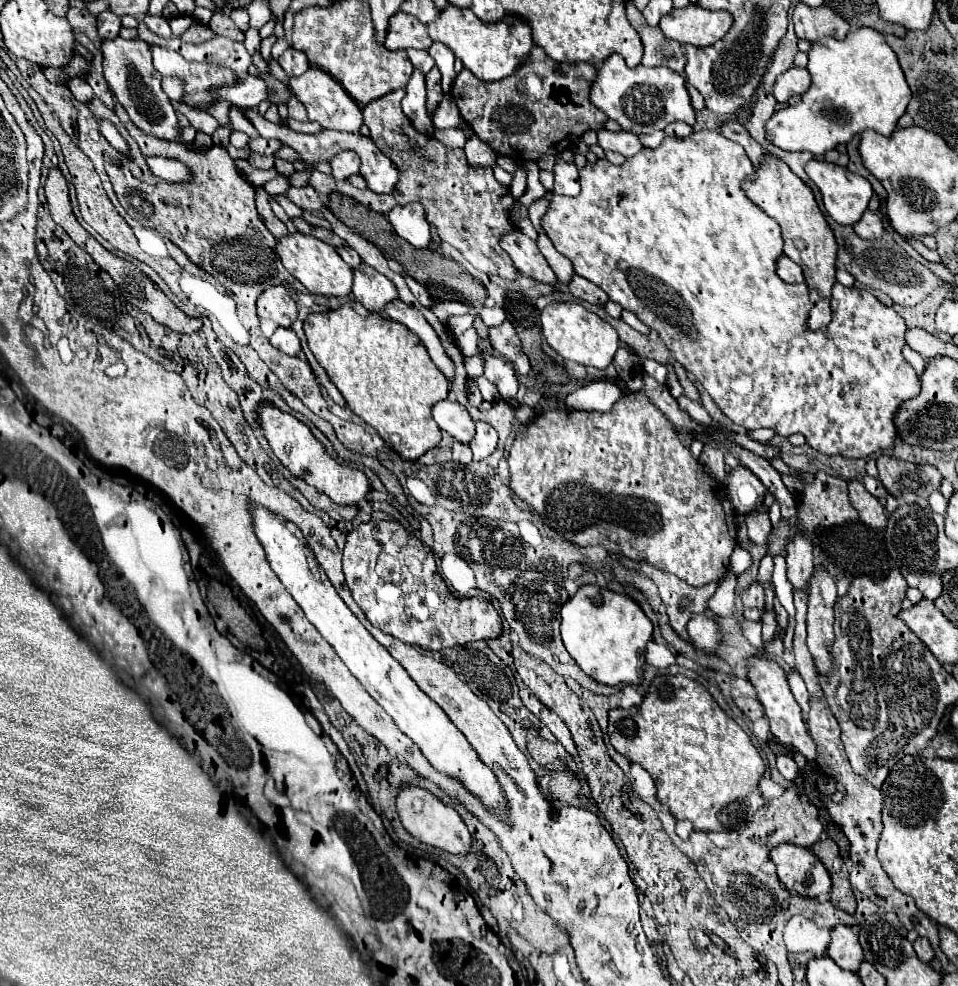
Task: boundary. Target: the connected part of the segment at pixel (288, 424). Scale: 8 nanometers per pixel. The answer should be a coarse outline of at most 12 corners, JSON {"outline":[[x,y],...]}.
{"outline":[[267,403],[261,429],[295,477],[335,505],[367,495],[365,473],[329,457],[295,415]]}

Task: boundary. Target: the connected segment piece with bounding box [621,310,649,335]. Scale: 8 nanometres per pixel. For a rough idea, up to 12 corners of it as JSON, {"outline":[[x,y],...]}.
{"outline":[[623,310],[621,319],[633,329],[649,335],[649,328],[632,312]]}

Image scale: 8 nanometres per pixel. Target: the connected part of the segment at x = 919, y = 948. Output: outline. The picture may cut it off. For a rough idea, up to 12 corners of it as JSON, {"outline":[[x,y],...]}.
{"outline":[[925,937],[913,943],[917,957],[923,963],[935,957],[933,947]]}

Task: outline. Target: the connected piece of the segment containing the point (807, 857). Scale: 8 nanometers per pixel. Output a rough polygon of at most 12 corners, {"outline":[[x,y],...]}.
{"outline":[[783,843],[769,857],[785,889],[817,899],[831,877],[813,851]]}

